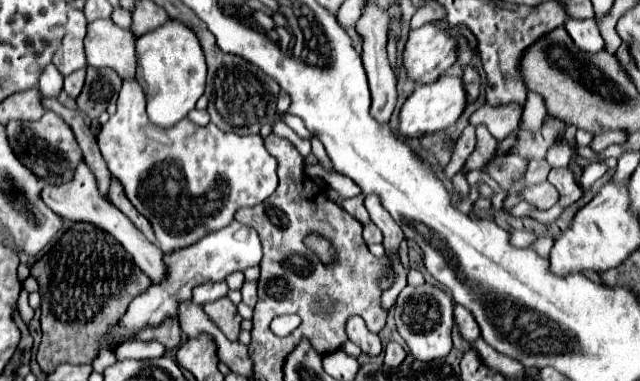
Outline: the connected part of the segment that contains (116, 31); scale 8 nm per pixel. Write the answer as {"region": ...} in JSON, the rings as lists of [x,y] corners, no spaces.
{"region":[[[111,20],[88,23],[84,53],[90,67],[108,67],[116,71],[120,79],[136,77],[134,35],[129,30],[122,30]]]}

